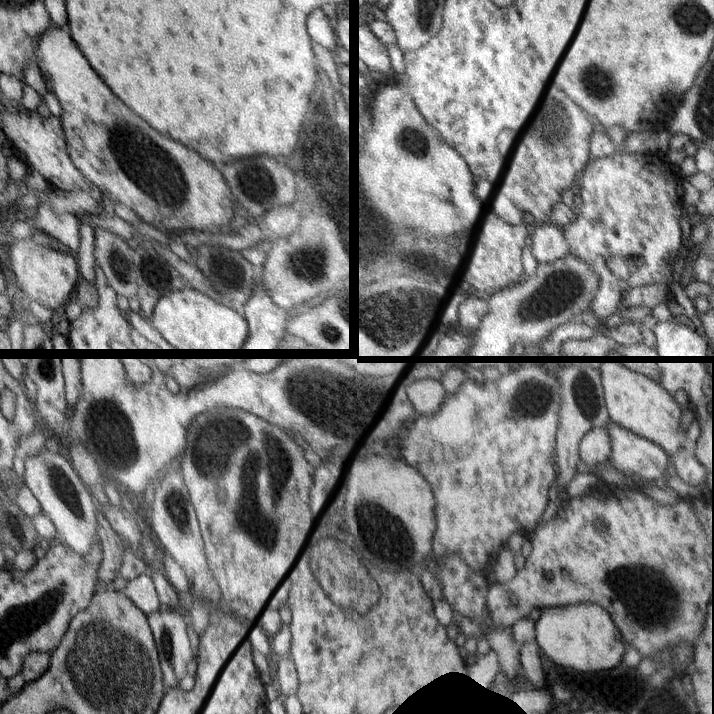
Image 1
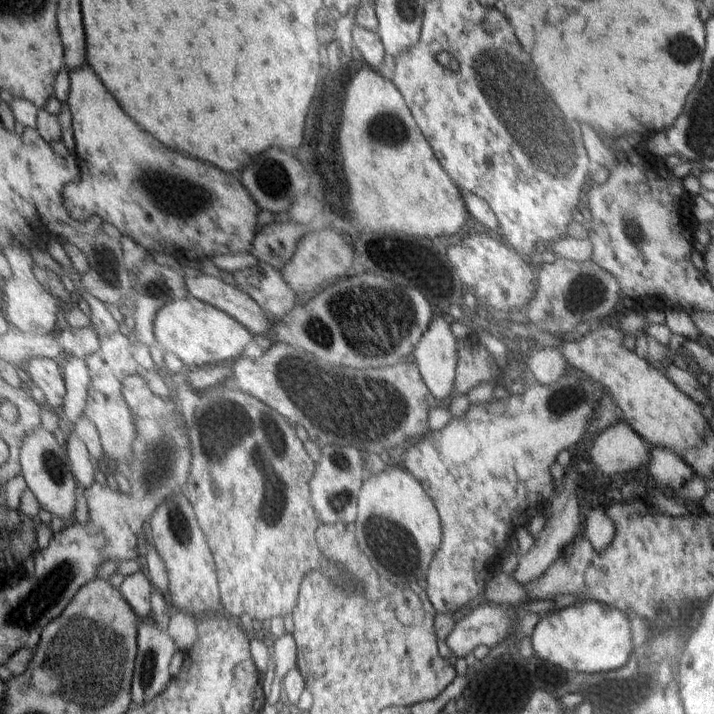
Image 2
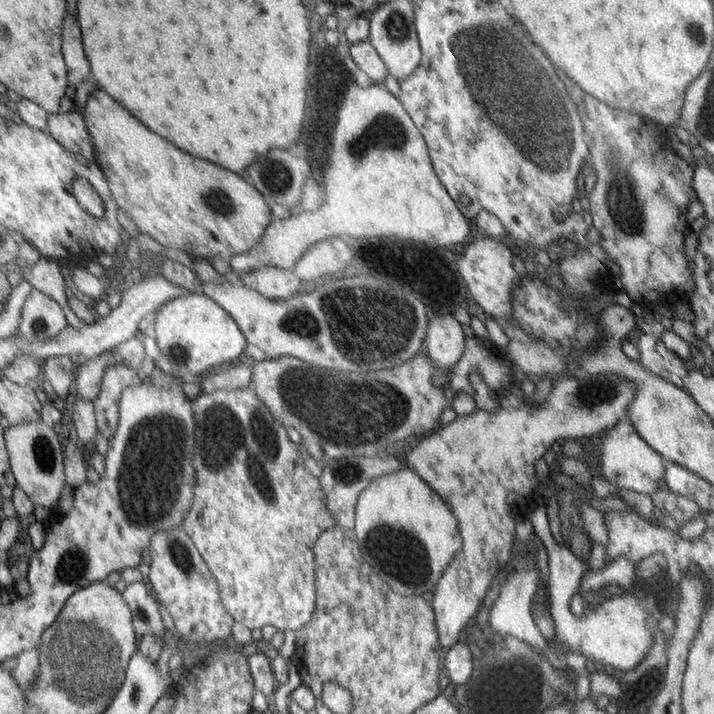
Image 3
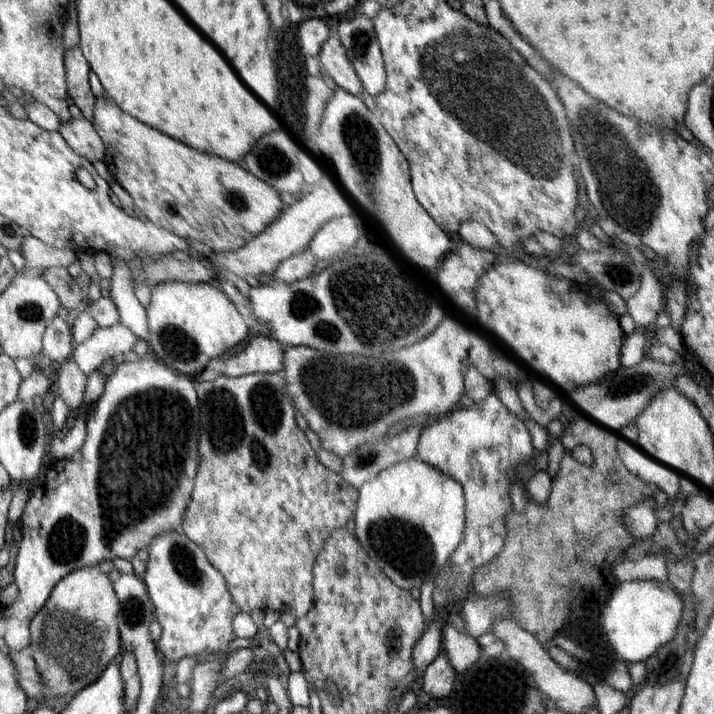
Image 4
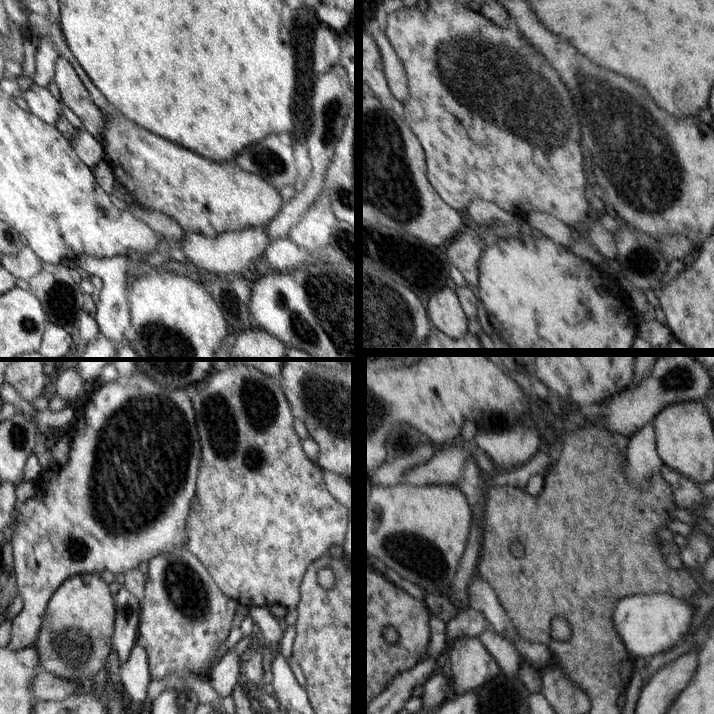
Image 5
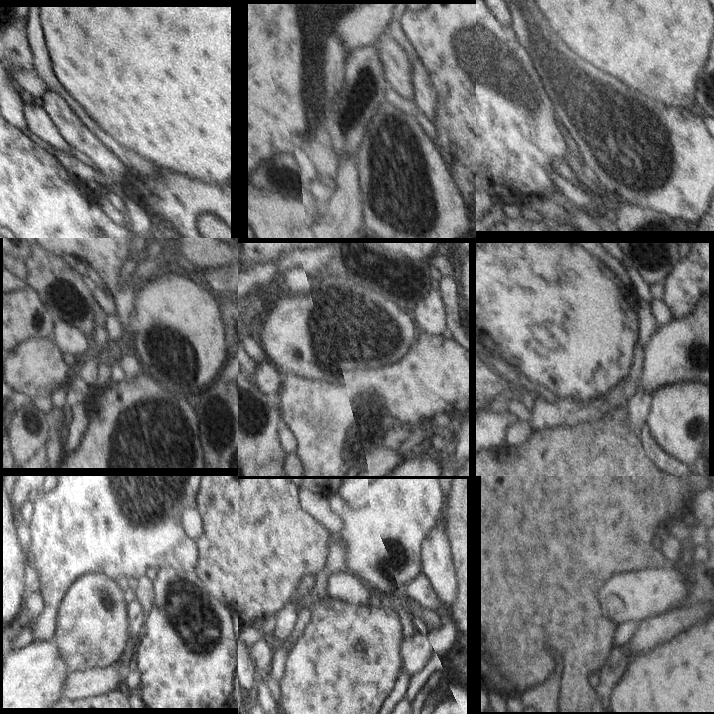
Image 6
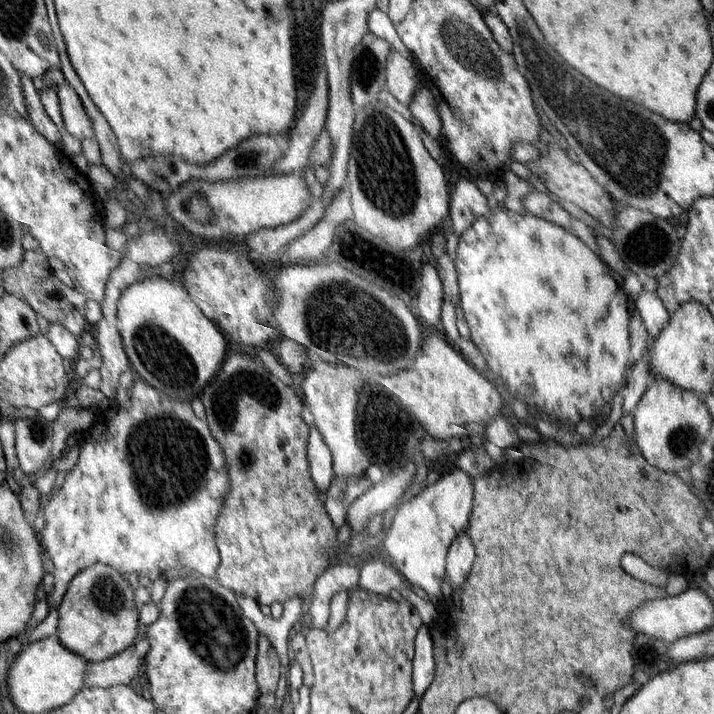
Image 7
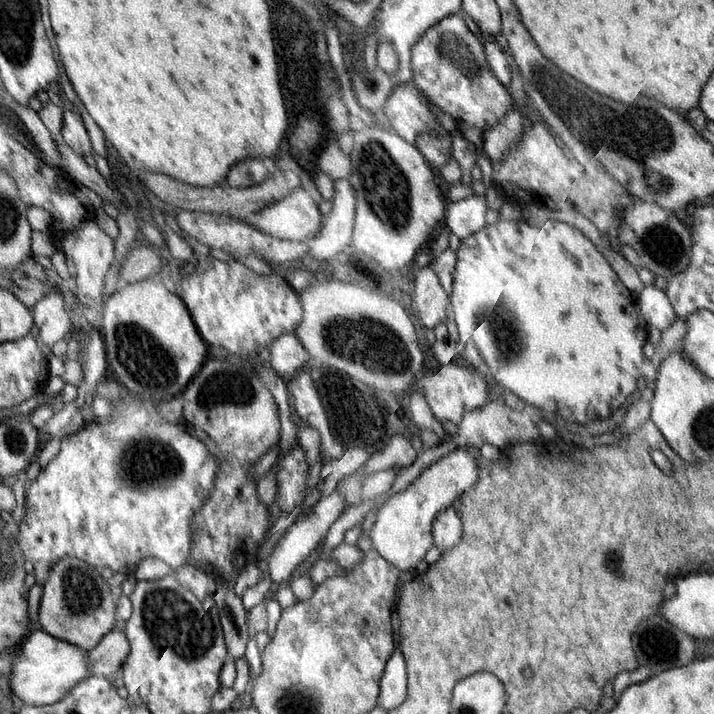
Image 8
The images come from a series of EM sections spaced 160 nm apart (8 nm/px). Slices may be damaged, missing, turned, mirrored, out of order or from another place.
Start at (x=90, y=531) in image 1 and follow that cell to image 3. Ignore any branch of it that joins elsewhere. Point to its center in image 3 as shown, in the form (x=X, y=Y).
(x=37, y=458)

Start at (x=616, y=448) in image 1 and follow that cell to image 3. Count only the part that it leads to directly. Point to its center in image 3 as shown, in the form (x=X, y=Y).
(x=684, y=482)

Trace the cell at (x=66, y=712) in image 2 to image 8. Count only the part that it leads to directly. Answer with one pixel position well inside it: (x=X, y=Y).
(x=76, y=605)

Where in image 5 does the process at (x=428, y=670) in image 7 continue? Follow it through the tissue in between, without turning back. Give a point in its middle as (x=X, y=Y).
(x=470, y=624)

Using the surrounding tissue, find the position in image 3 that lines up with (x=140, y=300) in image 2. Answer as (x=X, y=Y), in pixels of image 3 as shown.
(x=152, y=298)

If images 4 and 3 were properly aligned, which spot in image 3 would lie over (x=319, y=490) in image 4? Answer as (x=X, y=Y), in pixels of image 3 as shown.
(x=313, y=503)

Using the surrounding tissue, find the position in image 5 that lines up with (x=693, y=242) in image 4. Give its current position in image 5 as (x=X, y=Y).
(x=701, y=235)

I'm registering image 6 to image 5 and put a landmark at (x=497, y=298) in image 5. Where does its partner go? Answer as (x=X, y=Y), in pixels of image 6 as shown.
(x=490, y=302)

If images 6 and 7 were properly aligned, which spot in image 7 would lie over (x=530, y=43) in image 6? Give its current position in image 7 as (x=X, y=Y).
(x=529, y=56)

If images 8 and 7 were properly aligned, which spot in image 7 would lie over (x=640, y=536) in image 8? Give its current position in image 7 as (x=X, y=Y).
(x=638, y=552)

